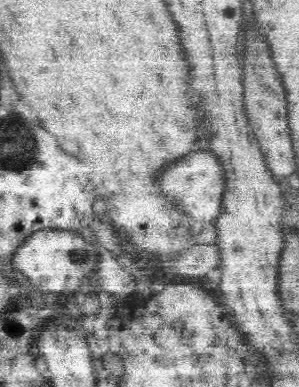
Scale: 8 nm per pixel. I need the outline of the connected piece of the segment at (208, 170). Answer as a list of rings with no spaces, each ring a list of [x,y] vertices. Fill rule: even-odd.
[[[194,150],[184,156],[176,168],[164,172],[164,193],[174,197],[176,201],[195,220],[204,224],[208,229],[212,221],[223,211],[223,202],[227,192],[227,169],[222,163],[223,158],[218,157],[212,150]]]

